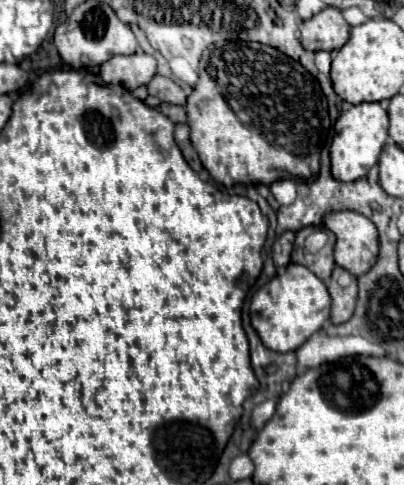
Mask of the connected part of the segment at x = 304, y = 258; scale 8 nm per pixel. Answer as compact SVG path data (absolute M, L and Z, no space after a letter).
M314 226L302 228L300 232L296 232L296 244L294 244L294 252L292 252L292 262L306 266L310 272L314 272L322 282L326 282L332 274L334 268L334 258L332 258L332 248L334 248L334 234L330 234L326 246L318 252L306 252L304 250L304 240L314 232Z

